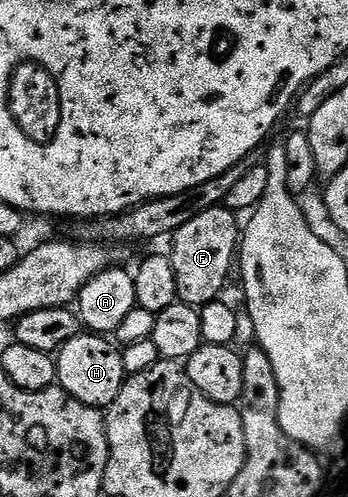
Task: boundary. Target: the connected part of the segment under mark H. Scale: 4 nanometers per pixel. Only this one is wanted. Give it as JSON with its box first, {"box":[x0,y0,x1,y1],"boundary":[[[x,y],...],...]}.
{"box":[55,333,128,409],"boundary":[[[80,333],[59,348],[55,359],[55,374],[58,386],[74,399],[100,409],[110,407],[128,378],[123,367],[122,350],[110,338],[99,333]]]}

